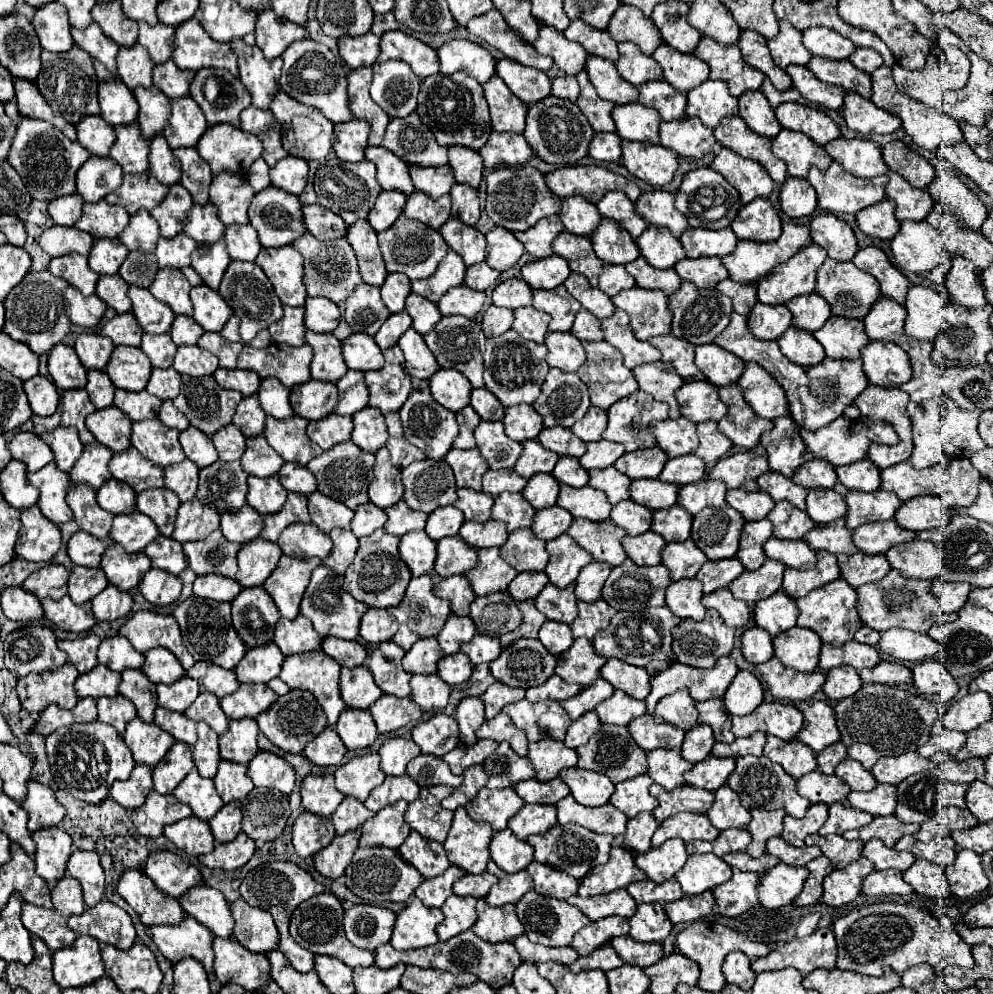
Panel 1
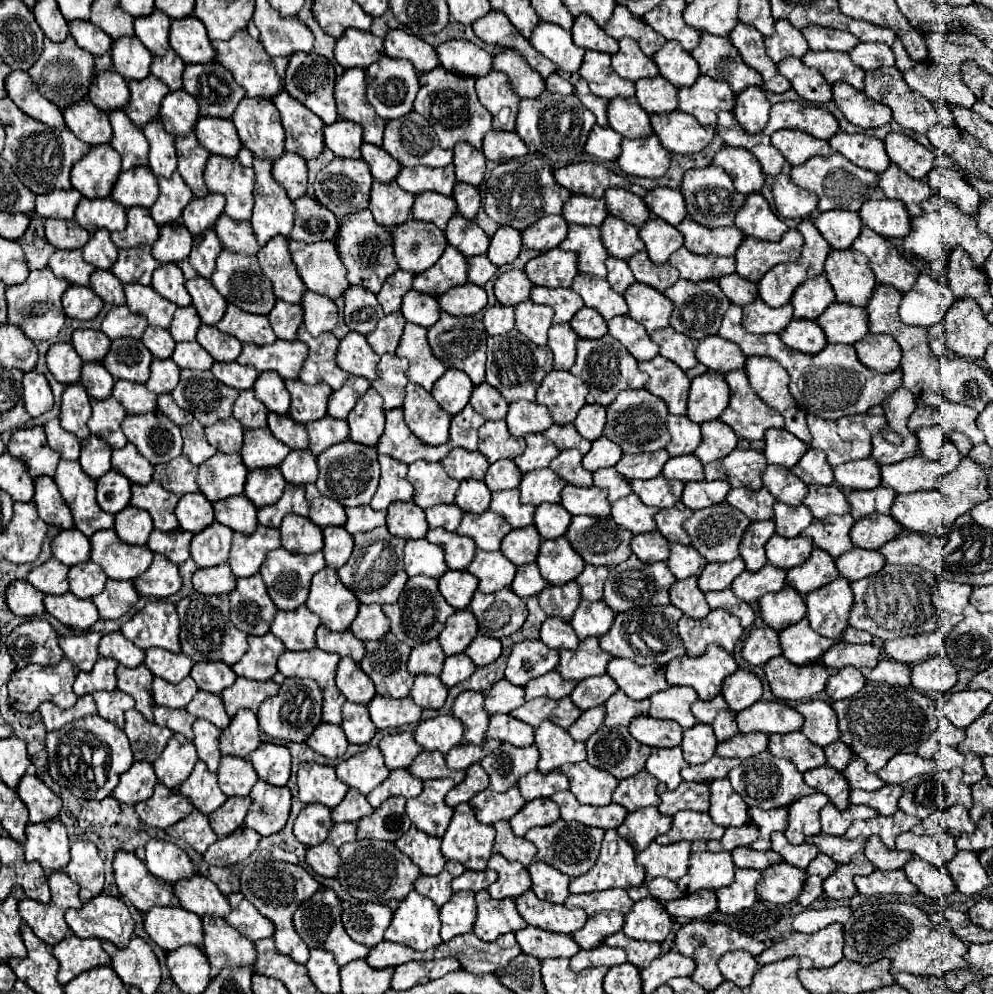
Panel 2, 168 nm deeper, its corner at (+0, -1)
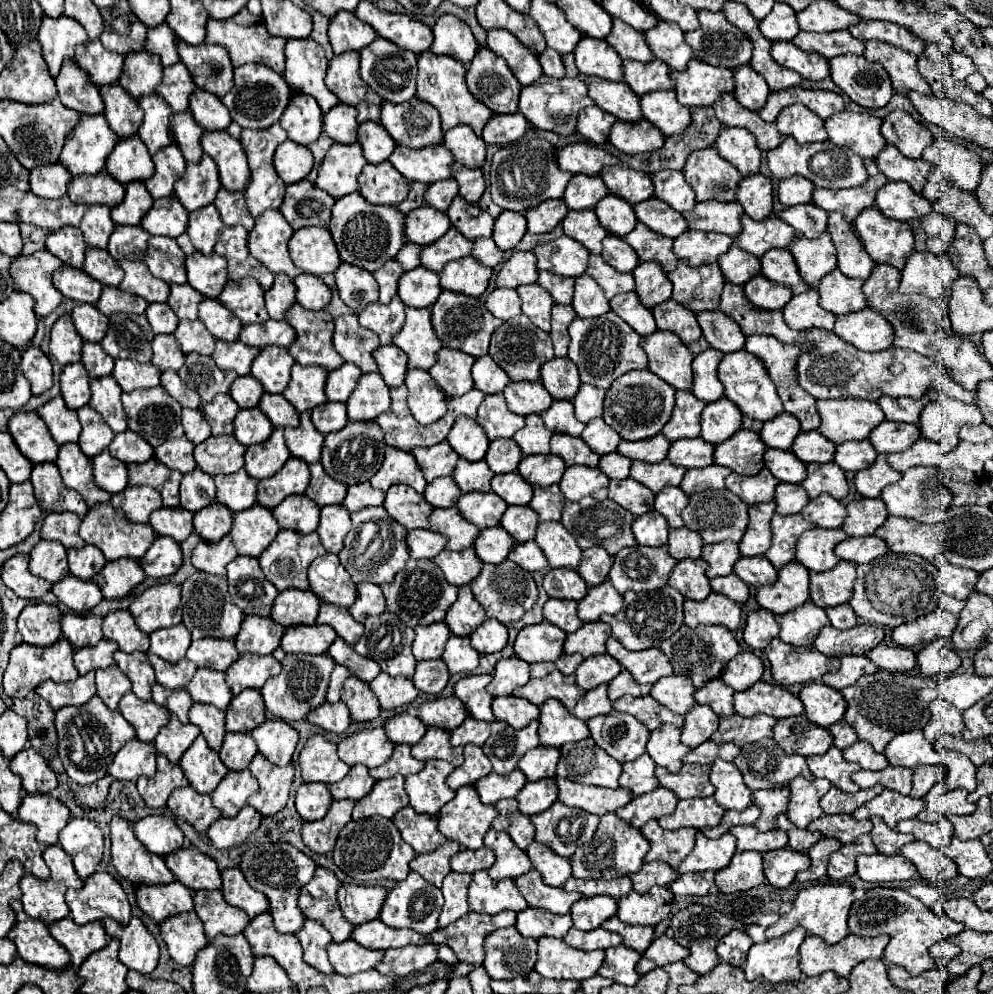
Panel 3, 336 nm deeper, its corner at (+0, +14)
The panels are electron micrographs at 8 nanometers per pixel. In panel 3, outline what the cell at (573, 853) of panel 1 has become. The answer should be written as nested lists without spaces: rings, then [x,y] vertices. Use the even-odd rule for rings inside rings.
[[[560,802],[534,814],[530,820],[536,826],[536,842],[564,858],[570,858],[576,848],[590,842],[600,822],[598,816],[580,808],[568,808]]]

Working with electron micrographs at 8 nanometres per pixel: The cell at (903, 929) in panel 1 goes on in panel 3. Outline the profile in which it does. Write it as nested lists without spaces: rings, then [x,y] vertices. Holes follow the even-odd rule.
[[[878,886],[866,890],[864,898],[852,904],[848,928],[850,934],[858,934],[864,938],[872,938],[874,934],[888,934],[890,962],[900,964],[912,976],[918,976],[924,970],[934,968],[936,964],[939,968],[945,968],[948,962],[959,954],[960,948],[946,938],[960,934],[964,930],[964,924],[948,920],[948,916],[936,916],[928,906],[924,906],[918,898],[912,898],[906,890]]]

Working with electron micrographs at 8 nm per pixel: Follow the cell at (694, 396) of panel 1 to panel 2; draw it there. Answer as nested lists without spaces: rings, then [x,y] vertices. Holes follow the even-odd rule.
[[[706,371],[692,381],[690,397],[688,397],[688,419],[694,423],[714,421],[722,415],[728,405],[728,383],[724,375],[716,375],[714,371]]]

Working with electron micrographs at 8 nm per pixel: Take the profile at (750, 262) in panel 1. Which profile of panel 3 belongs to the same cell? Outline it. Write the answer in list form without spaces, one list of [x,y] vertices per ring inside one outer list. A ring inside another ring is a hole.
[[[744,214],[742,226],[744,228],[736,236],[736,244],[756,258],[762,258],[764,252],[772,248],[788,248],[790,242],[796,240],[796,230],[786,222],[780,222],[776,216],[754,222],[750,216]]]

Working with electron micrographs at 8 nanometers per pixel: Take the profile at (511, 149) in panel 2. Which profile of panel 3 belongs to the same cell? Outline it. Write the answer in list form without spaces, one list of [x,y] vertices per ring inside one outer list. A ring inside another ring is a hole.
[[[518,112],[516,114],[494,114],[484,126],[482,138],[486,144],[506,146],[522,138],[528,128],[530,128],[528,120],[524,120],[524,116],[520,116]]]

